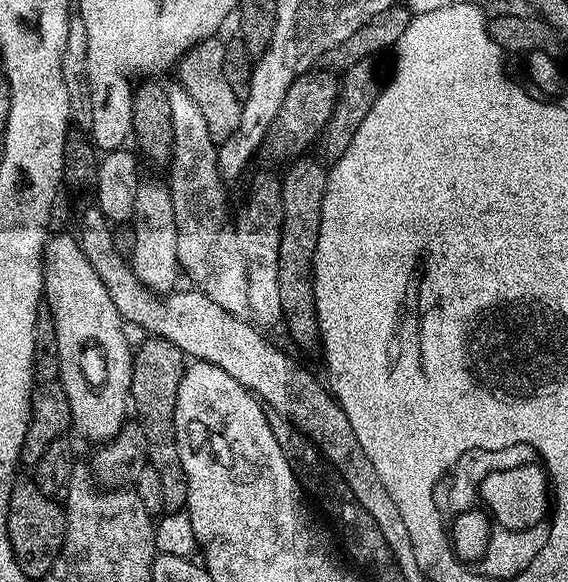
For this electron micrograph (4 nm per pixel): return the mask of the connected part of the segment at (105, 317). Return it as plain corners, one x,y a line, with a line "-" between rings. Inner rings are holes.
53,232
44,242
44,291
43,304
52,313
54,335
58,343
58,359
60,360
60,386
70,399
70,411
75,432
89,437
95,443
107,443
118,435
118,431
126,424
127,413
130,413
130,390
132,388
133,346
128,346
128,337
124,334
126,322
120,316
118,307
110,299
102,279
98,279
98,271
90,267
90,259
82,251
79,240
68,233

